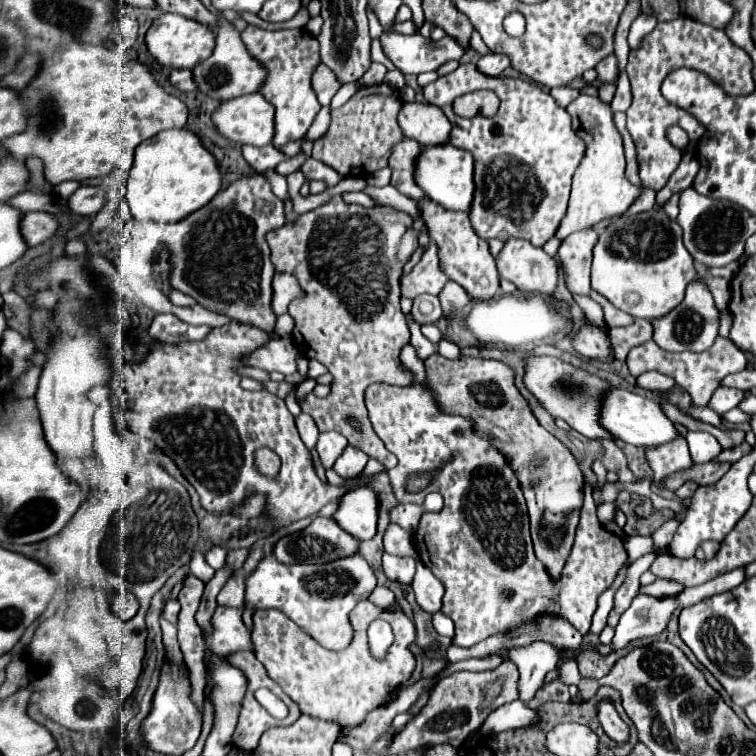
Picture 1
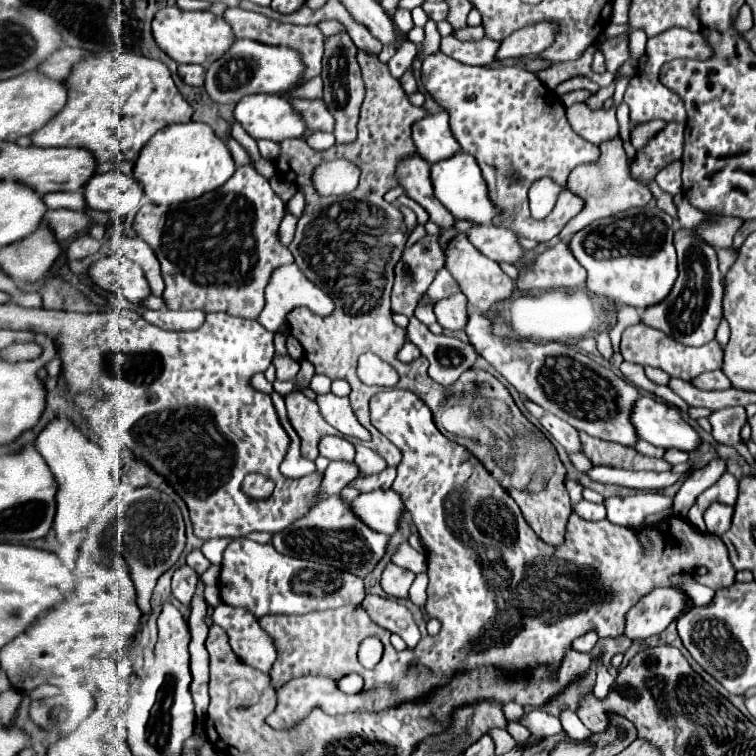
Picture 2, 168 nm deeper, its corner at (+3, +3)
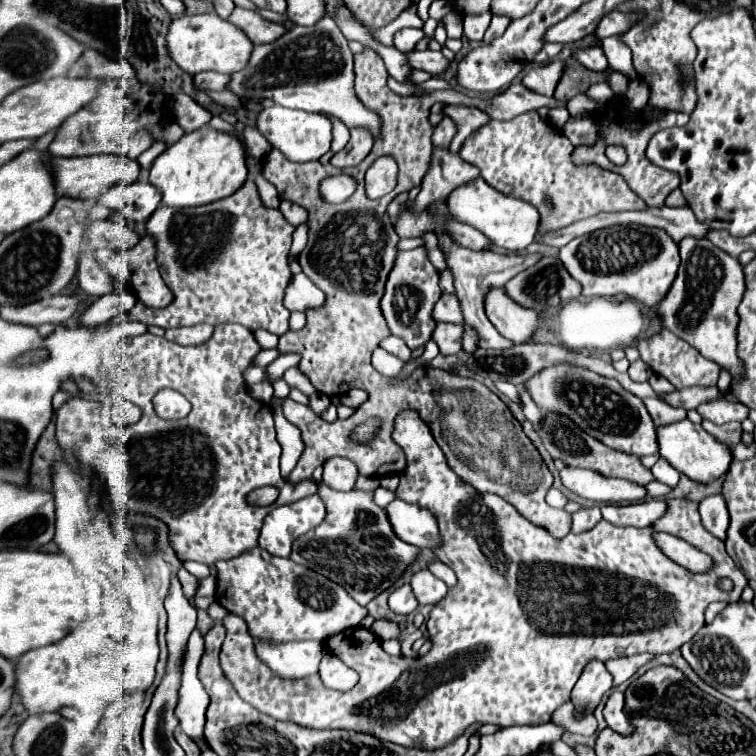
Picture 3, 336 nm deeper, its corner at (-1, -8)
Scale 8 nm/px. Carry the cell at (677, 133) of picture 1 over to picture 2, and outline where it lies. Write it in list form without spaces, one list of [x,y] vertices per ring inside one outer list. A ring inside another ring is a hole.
[[[650,120],[650,122],[644,122],[644,124],[632,124],[632,134],[630,134],[630,142],[632,146],[638,150],[642,148],[648,138],[652,138],[666,122],[664,120]]]

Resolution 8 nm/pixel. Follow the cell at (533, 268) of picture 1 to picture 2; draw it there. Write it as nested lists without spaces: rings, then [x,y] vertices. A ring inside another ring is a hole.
[[[472,224],[466,230],[466,238],[490,260],[504,260],[510,264],[524,262],[524,250],[516,242],[516,234],[504,226]]]

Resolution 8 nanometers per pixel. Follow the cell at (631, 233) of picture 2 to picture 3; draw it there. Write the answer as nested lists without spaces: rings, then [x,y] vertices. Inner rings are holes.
[[[616,225],[572,239],[560,249],[560,261],[566,271],[582,283],[584,297],[612,297],[624,293],[652,309],[672,287],[680,265],[680,255],[674,239],[658,227]]]

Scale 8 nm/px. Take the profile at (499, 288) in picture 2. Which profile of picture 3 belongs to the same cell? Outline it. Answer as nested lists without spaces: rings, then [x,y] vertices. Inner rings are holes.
[[[492,287],[486,293],[486,315],[500,335],[514,343],[528,343],[536,325],[538,313],[512,301],[504,287]]]

